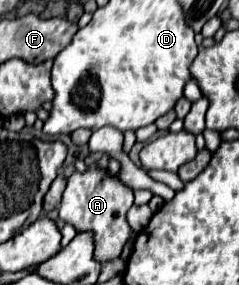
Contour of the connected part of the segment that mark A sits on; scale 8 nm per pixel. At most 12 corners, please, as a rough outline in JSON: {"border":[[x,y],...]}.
{"border":[[91,165],[73,173],[59,219],[91,231],[95,261],[133,239],[133,191]]}

